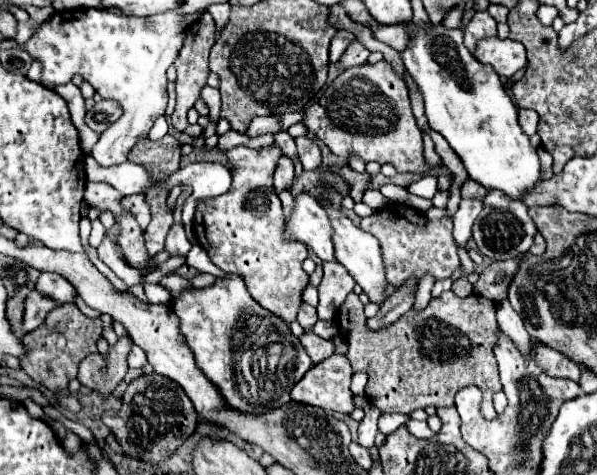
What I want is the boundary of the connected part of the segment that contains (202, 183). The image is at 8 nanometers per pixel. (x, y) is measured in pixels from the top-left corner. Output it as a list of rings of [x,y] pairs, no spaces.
[[[202,161],[202,163],[190,163],[188,167],[182,167],[176,173],[172,173],[166,181],[162,181],[162,189],[170,191],[174,185],[190,185],[194,189],[192,195],[186,199],[182,211],[184,225],[192,227],[196,205],[204,199],[226,193],[230,189],[230,183],[232,175],[226,165]]]

